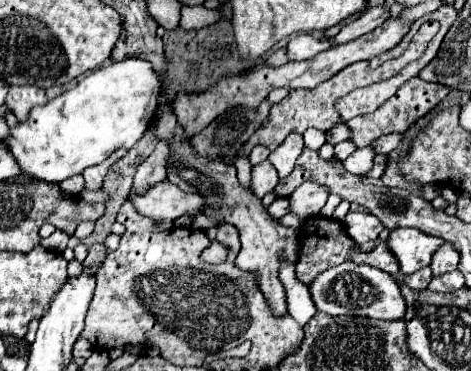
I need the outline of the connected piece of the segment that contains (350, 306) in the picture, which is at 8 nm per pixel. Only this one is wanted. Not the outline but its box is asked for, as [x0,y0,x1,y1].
[310,261,406,319]

